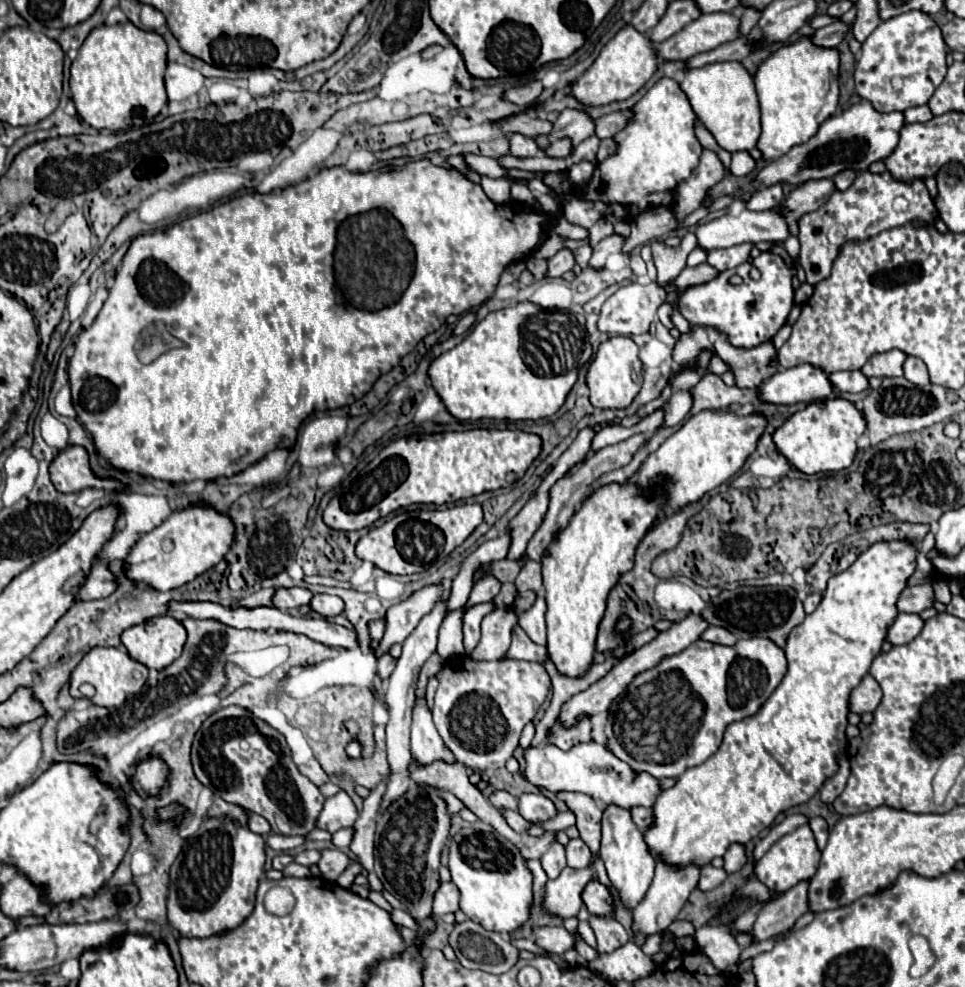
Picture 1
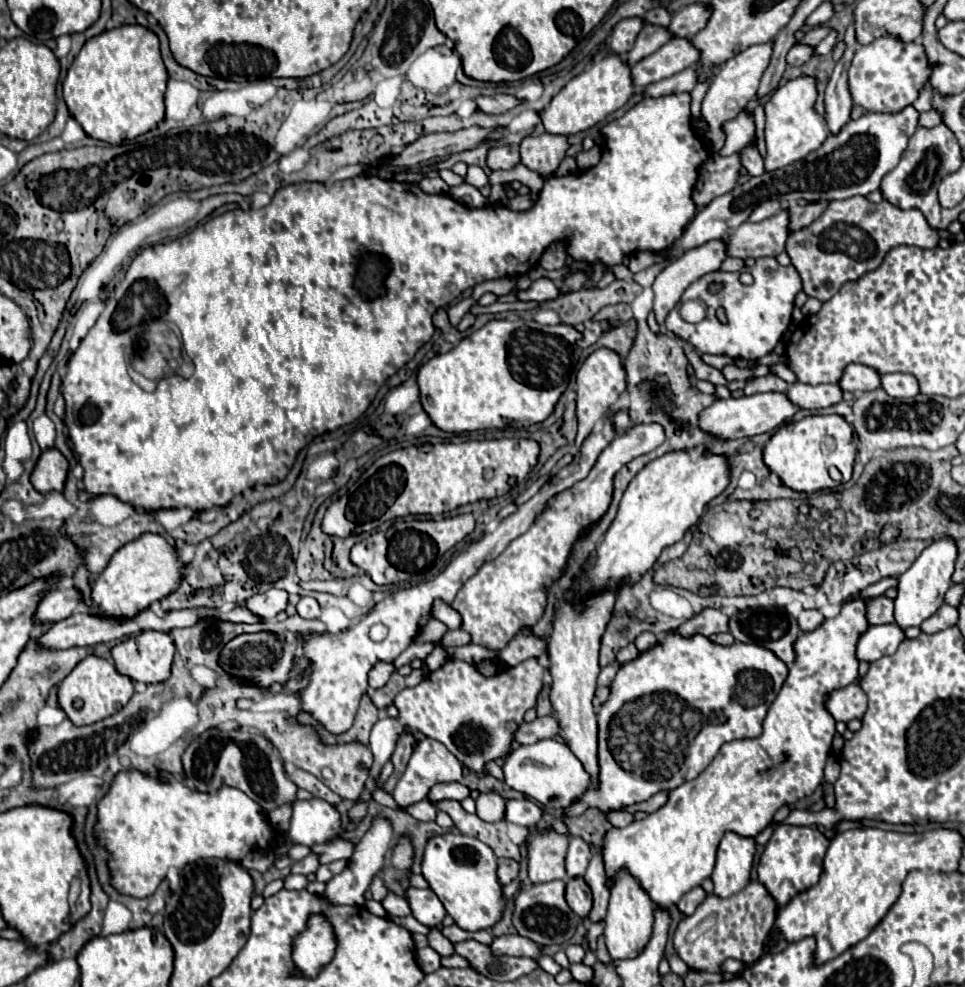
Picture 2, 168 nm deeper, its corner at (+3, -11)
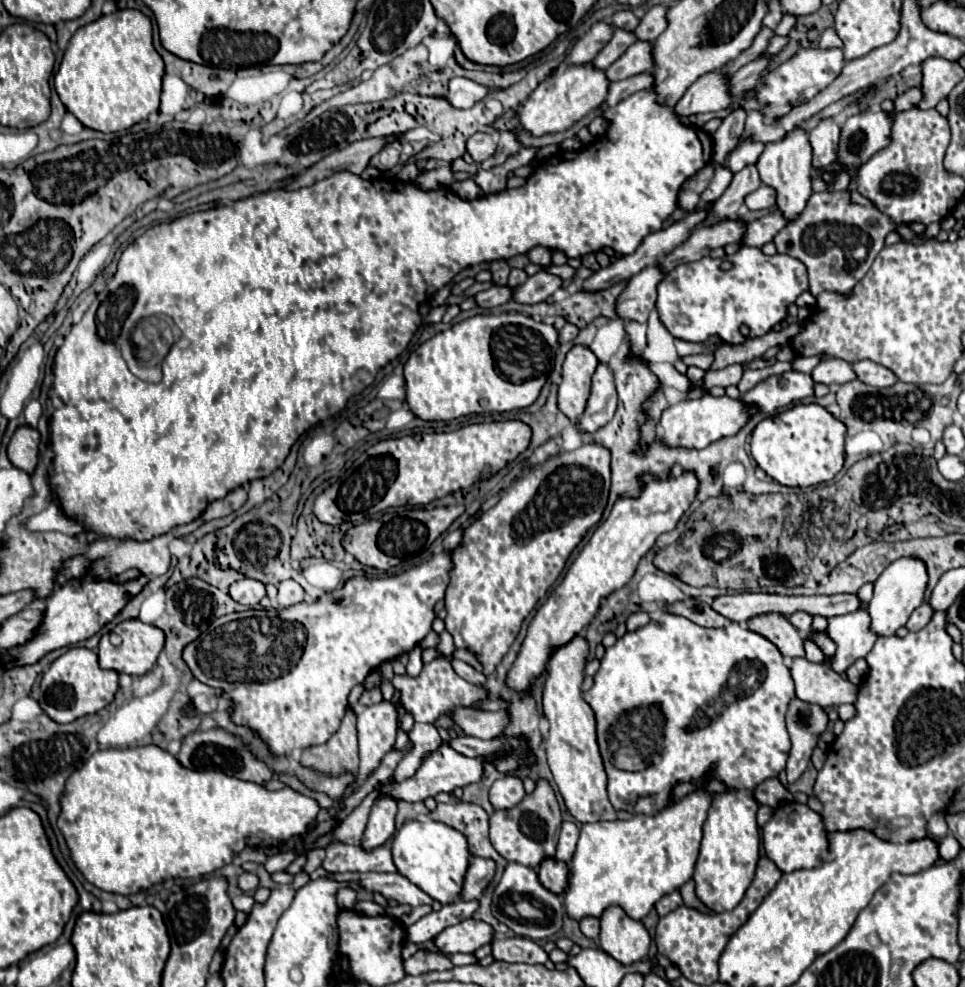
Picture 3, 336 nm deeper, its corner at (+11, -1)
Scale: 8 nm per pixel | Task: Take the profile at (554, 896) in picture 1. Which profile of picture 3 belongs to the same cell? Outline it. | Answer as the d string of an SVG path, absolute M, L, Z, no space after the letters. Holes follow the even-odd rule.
M508 862L498 886L492 892L492 916L498 922L506 924L514 934L526 936L532 940L540 940L540 938L554 936L562 928L564 906L562 906L562 898L558 894L552 894L538 882L538 874L534 868L520 866L518 862ZM522 902L530 904L528 914L518 912L518 904L522 904Z

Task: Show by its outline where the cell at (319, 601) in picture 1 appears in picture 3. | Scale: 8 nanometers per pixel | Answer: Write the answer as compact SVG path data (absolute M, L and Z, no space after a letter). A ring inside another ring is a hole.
M284 580L278 584L278 604L280 606L292 606L304 600L304 590L294 580Z

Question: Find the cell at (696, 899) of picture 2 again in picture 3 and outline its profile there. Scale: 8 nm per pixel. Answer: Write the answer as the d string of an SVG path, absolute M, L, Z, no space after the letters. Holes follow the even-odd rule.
M676 890L676 892L672 892L672 894L664 896L664 898L660 898L660 902L656 902L654 908L656 908L658 916L666 916L668 912L676 910L680 904L682 904L682 896L680 896L680 892Z

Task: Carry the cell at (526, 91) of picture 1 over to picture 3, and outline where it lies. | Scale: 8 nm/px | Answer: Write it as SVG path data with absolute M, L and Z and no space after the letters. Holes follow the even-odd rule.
M452 78L448 82L448 94L446 100L454 108L472 108L476 102L480 102L488 94L488 88L482 84L476 84L468 78Z

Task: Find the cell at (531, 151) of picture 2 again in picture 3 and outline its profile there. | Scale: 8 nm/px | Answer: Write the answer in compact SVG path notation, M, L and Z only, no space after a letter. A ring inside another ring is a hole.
M504 130L504 132L500 134L498 146L496 146L496 154L494 154L492 158L484 160L484 162L480 164L480 168L482 168L482 170L488 170L488 168L492 168L492 166L498 166L498 164L502 164L510 154L516 154L518 150L520 150L520 144L516 142L514 134L508 132L508 130Z

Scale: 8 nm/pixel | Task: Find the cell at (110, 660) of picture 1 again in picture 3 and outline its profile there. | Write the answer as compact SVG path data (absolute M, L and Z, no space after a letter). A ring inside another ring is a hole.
M70 648L66 654L56 658L40 682L40 708L60 724L74 722L80 716L94 714L114 700L118 690L118 672L102 670L98 666L98 656L88 648Z

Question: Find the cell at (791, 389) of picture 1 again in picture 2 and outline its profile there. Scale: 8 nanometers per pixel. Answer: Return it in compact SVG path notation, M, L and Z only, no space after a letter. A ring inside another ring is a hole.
M762 392L742 398L728 398L728 400L716 400L710 408L706 408L700 414L700 426L702 430L716 434L720 438L742 438L742 436L756 436L770 432L790 420L798 412L798 406L788 400L786 392Z

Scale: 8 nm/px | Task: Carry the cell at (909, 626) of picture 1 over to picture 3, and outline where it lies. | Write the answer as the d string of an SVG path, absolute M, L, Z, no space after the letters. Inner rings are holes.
M864 610L832 616L828 620L826 634L836 644L836 652L830 658L830 668L838 674L844 674L858 658L864 658L878 638L870 630L870 616Z

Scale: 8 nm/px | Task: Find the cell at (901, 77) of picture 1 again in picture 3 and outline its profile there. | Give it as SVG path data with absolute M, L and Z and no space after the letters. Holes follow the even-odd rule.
M800 48L790 60L768 72L756 88L754 100L758 102L758 110L764 114L764 122L776 122L776 118L788 114L792 106L800 106L812 100L822 88L826 88L836 78L836 74L840 74L844 64L846 60L842 56L842 50L838 48Z

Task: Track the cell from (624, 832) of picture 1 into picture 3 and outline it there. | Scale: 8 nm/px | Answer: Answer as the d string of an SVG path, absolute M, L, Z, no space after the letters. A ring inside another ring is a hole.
M612 906L600 918L600 950L610 954L620 964L628 966L648 956L650 934L642 926L624 914L624 910Z

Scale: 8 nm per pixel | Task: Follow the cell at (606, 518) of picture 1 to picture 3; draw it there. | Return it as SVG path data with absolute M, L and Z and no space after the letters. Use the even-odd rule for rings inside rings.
M576 636L570 644L558 648L550 662L544 684L544 716L550 722L546 740L548 766L568 812L582 824L598 820L616 820L616 810L606 796L606 772L596 744L596 720L592 708L582 698L582 670L586 666L588 642Z

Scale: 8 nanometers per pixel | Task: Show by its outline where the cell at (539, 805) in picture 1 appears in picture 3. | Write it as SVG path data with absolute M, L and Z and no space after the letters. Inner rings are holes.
M506 774L500 780L496 780L490 788L490 802L496 810L508 810L514 808L524 798L524 786L522 780L514 774Z

